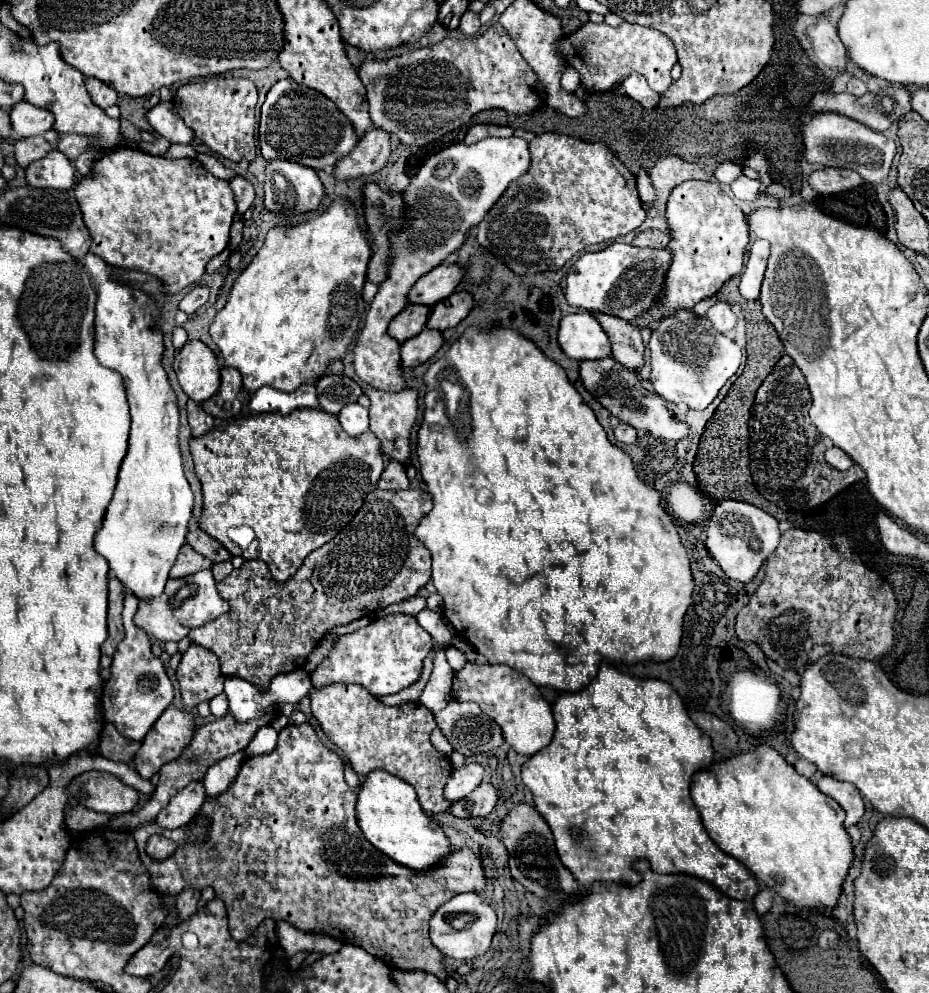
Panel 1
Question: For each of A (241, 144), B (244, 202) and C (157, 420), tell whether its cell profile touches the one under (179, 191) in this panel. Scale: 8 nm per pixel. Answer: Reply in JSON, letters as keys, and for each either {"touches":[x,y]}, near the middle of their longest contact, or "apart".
{"A":"apart","B":{"touches":[233,196]},"C":{"touches":[102,259]}}

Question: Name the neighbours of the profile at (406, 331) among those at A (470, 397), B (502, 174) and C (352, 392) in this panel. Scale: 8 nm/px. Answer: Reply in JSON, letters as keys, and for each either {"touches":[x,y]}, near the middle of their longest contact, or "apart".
{"A":"apart","B":{"touches":[389,324]},"C":"apart"}

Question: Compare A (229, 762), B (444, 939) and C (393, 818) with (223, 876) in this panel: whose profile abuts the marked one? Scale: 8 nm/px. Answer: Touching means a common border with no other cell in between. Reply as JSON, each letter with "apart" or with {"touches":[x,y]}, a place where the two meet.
{"A":{"touches":[231,782]},"B":{"touches":[433,914]},"C":{"touches":[384,853]}}

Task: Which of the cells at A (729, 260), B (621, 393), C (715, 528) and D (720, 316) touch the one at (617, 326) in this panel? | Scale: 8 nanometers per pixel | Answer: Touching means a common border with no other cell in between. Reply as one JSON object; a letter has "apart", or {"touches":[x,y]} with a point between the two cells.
{"A":{"touches":[635,325]},"B":{"touches":[623,365]},"C":"apart","D":"apart"}

